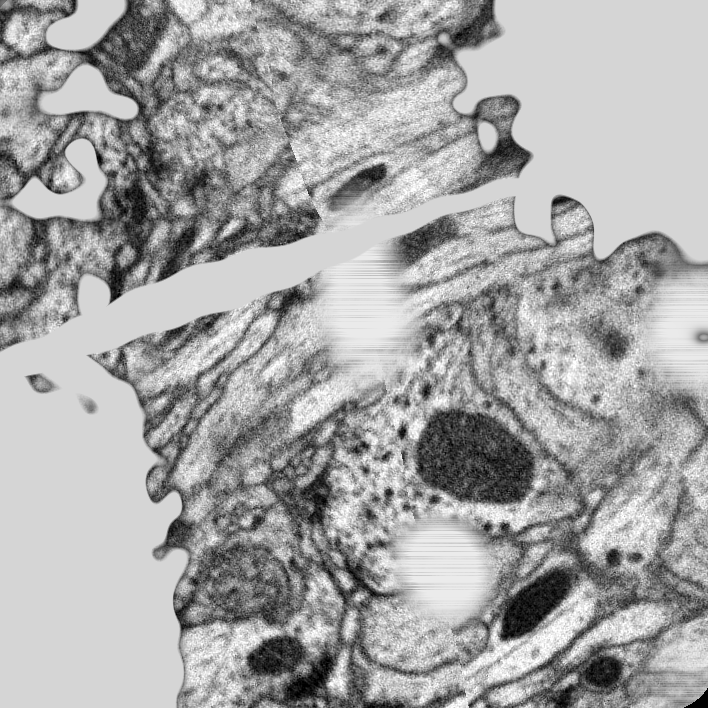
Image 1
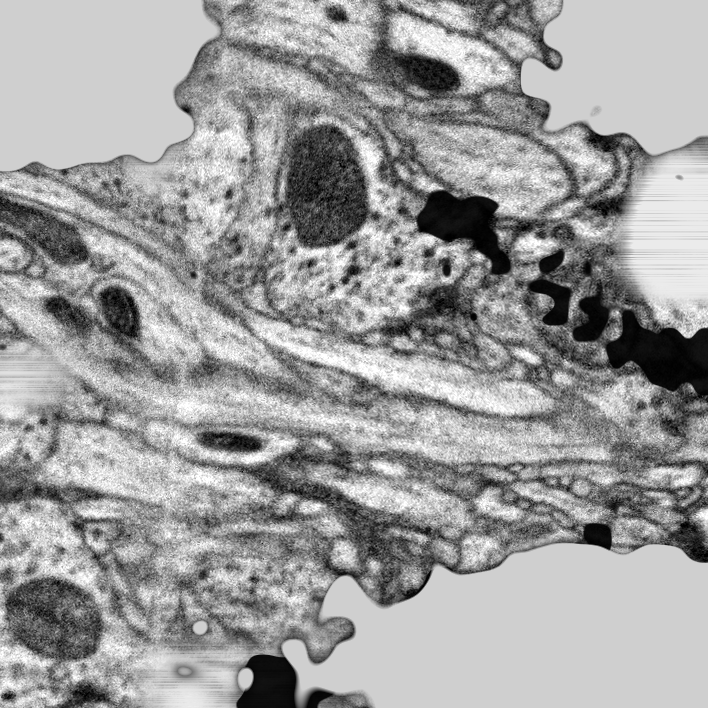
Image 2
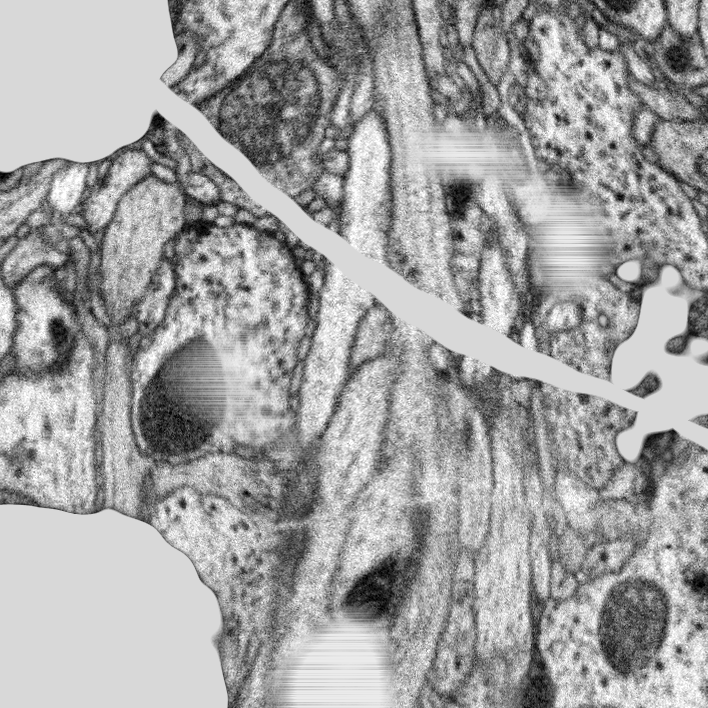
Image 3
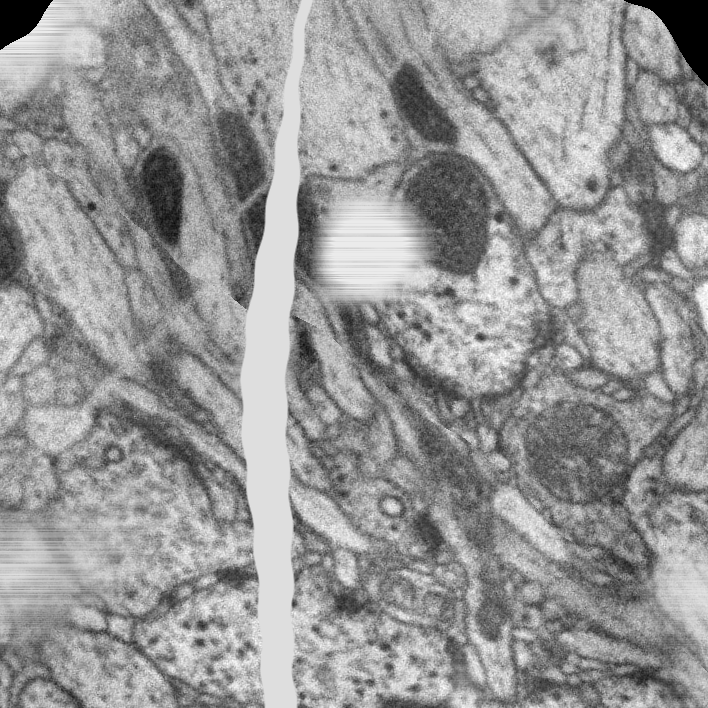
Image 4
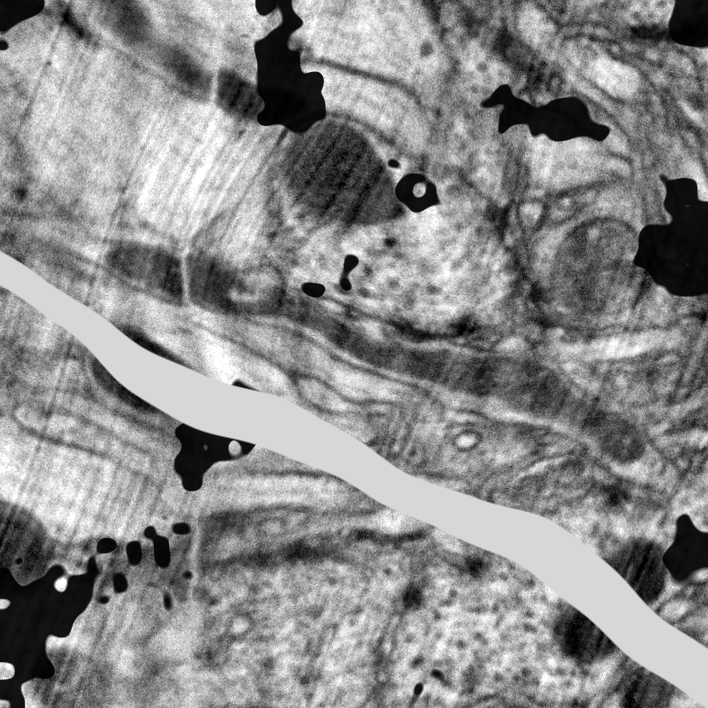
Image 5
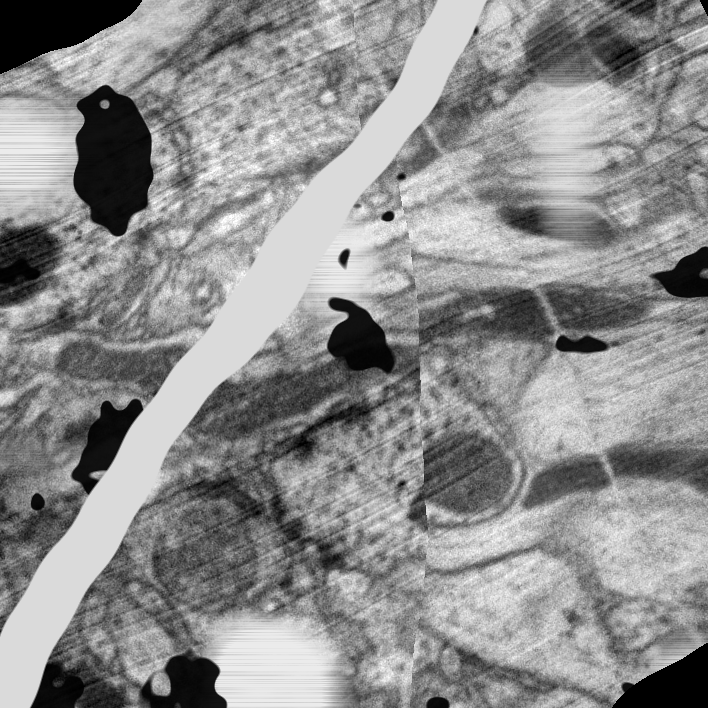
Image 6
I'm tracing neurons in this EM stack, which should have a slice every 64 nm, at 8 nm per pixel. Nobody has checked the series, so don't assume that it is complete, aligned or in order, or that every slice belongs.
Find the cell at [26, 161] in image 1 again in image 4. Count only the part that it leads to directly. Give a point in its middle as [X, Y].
[131, 703]

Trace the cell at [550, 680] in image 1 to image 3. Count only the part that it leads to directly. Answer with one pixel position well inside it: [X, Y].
[32, 251]

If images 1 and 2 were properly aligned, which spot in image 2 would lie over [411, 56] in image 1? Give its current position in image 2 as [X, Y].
[89, 512]

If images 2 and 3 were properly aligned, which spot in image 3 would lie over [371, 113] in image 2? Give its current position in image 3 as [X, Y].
[116, 378]

